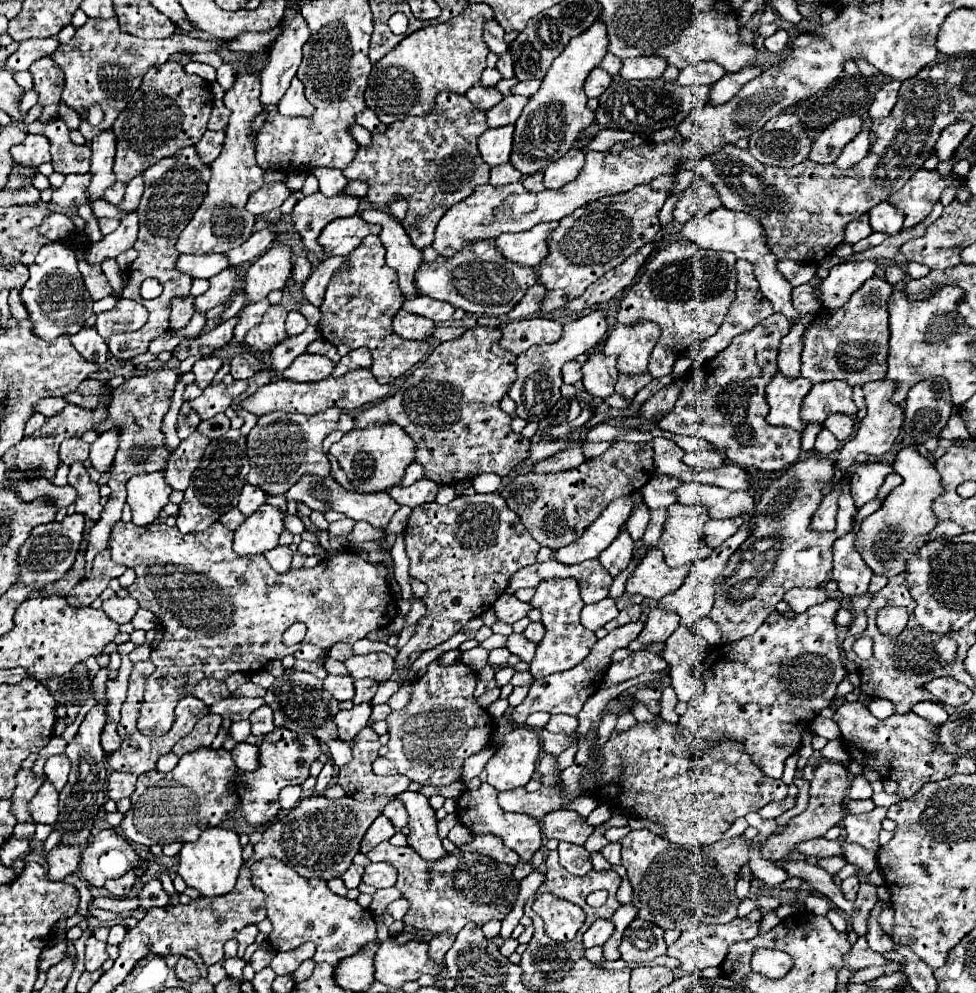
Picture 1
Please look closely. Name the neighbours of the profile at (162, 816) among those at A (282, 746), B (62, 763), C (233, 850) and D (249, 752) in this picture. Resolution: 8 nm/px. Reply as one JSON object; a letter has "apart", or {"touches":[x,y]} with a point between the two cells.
{"A":{"touches":[238,791]},"B":"apart","C":{"touches":[201,833]},"D":{"touches":[234,762]}}

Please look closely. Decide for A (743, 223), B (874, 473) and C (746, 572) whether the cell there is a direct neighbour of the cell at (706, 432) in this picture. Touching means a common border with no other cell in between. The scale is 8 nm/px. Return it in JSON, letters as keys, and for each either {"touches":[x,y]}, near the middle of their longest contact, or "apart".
{"A":{"touches":[785,316]},"B":"apart","C":{"touches":[786,469]}}

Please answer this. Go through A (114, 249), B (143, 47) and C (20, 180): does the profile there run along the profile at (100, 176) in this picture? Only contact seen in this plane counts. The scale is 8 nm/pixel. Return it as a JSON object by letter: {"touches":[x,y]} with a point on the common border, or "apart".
{"A":"apart","B":{"touches":[99,133]},"C":"apart"}

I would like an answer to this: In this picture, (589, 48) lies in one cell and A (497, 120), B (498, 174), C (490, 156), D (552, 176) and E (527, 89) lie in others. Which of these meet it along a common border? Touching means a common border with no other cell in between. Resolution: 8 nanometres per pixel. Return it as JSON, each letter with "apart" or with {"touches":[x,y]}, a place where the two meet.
{"A":{"touches":[521,111]},"B":{"touches":[515,168]},"C":{"touches":[512,143]},"D":{"touches":[557,159]},"E":{"touches":[537,90]}}

